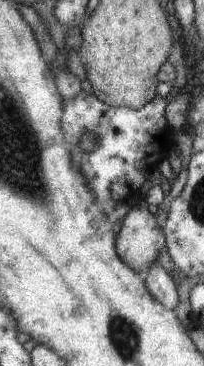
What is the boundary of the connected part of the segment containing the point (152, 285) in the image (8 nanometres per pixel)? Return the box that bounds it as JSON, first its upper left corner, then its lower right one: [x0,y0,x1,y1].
[144,263,178,310]

